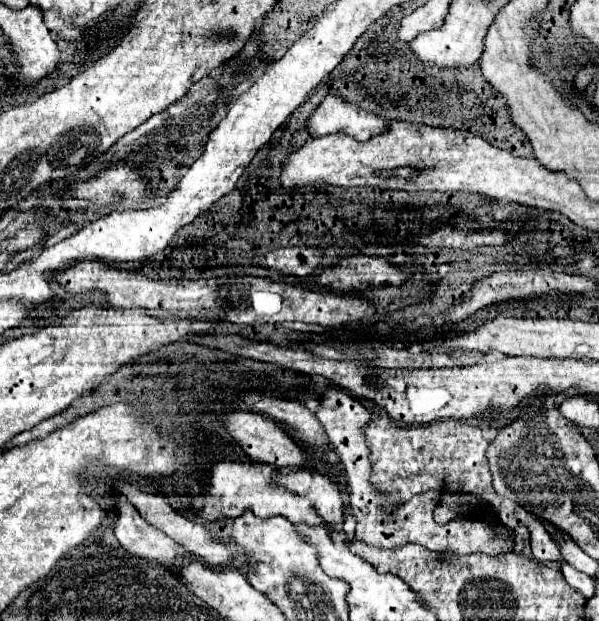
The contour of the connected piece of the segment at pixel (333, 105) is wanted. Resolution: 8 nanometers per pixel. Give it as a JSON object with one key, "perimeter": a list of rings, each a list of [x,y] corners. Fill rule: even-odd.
{"perimeter":[[[329,93],[323,97],[317,109],[313,109],[305,123],[305,131],[311,137],[343,131],[359,141],[367,141],[379,133],[385,133],[389,123],[389,119],[363,109],[359,103],[349,101],[345,95]]]}

